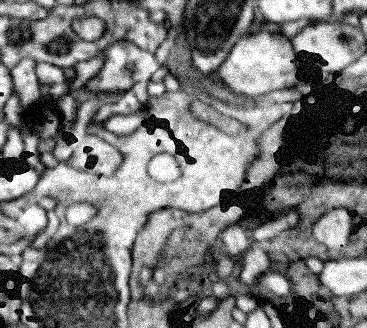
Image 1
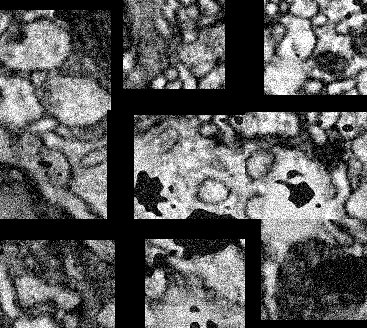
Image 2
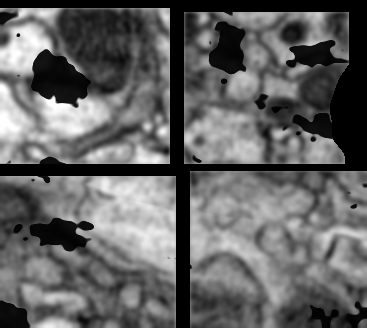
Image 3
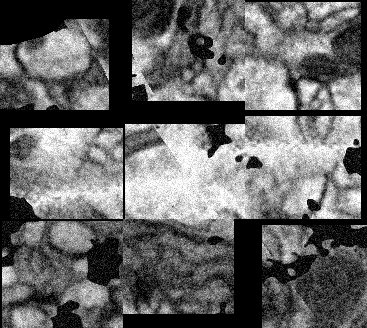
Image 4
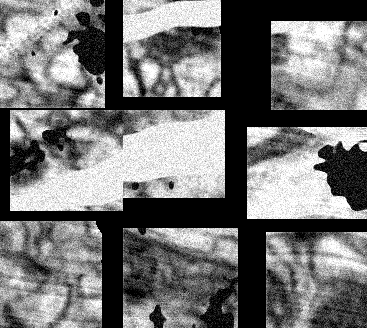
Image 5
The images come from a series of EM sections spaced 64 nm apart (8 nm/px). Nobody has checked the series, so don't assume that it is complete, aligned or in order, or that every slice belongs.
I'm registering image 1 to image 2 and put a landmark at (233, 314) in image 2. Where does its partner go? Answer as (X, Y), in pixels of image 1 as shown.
(163, 278)

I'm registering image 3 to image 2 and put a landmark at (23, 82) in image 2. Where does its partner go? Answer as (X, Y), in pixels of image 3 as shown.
(4, 83)

